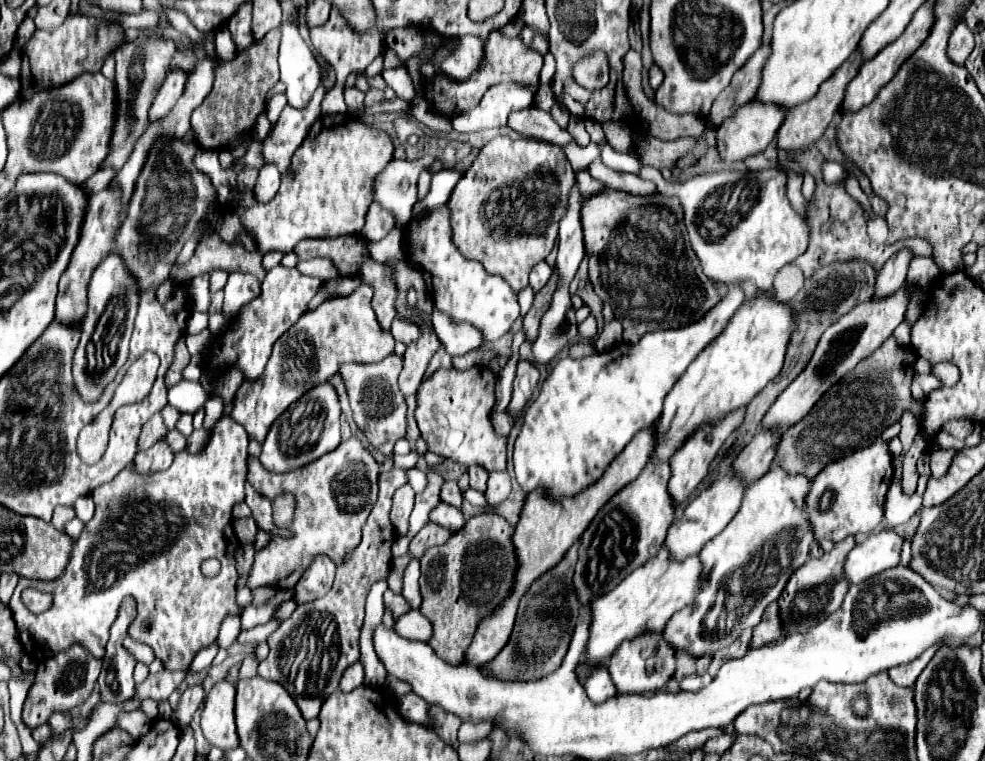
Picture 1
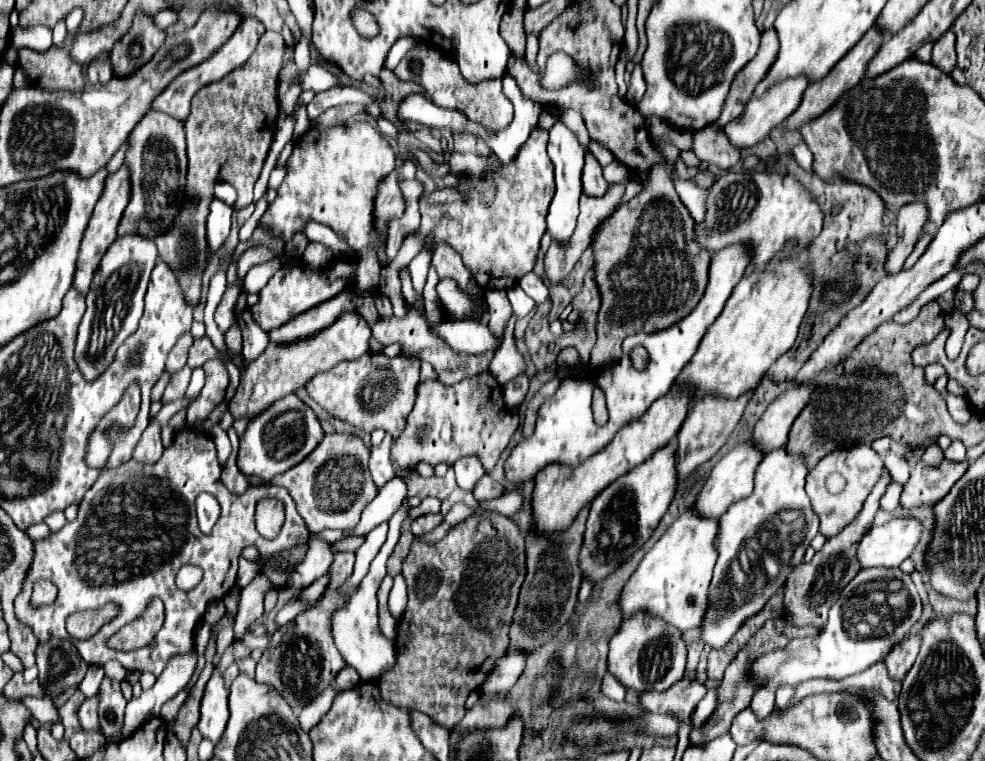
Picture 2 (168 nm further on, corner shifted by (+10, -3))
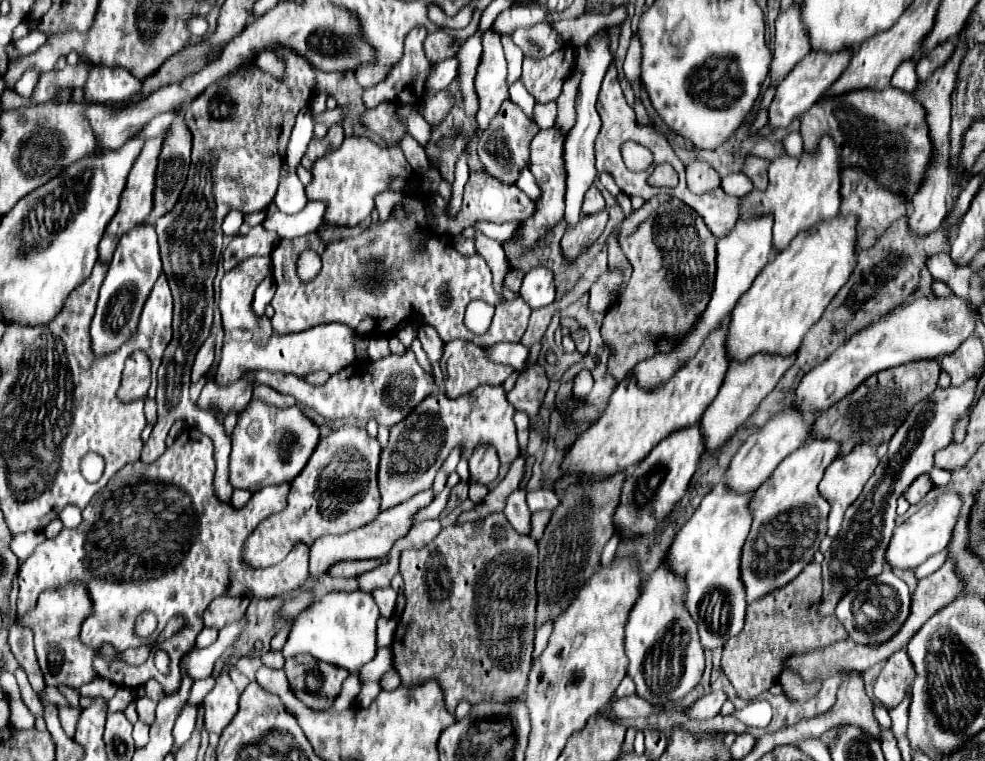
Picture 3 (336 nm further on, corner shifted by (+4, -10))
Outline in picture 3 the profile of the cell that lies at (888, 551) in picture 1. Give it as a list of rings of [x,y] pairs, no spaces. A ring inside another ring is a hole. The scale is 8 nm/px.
[[[942,493],[938,499],[934,499],[932,503],[924,505],[918,513],[908,517],[902,525],[894,529],[894,535],[886,549],[886,563],[894,569],[916,569],[930,555],[936,555],[942,549],[946,549],[956,523],[958,509],[960,509],[960,499],[956,497],[956,493]]]

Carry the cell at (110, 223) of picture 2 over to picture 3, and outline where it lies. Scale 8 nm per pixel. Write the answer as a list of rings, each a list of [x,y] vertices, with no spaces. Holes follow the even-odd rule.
[[[162,137],[146,141],[144,147],[142,147],[142,151],[140,151],[140,155],[138,155],[138,159],[134,161],[134,167],[130,169],[126,187],[124,187],[124,191],[122,191],[122,195],[120,195],[118,211],[116,211],[114,219],[108,223],[108,227],[106,227],[106,231],[104,231],[104,237],[102,237],[102,241],[100,241],[100,247],[98,247],[98,261],[100,261],[102,265],[108,265],[108,263],[110,263],[118,239],[120,239],[126,231],[130,231],[130,229],[134,229],[136,225],[140,225],[140,223],[148,217],[148,213],[150,213],[150,209],[152,209],[154,173],[156,173],[156,163],[158,163],[160,145],[162,145]]]

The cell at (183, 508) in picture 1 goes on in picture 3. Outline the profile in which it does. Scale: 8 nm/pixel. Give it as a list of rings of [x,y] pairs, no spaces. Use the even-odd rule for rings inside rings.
[[[192,429],[192,431],[182,431],[182,435],[178,435],[178,439],[174,441],[174,445],[168,447],[166,453],[164,453],[160,459],[156,459],[154,463],[144,465],[142,461],[138,461],[138,463],[130,463],[130,465],[126,465],[124,469],[120,469],[120,471],[110,479],[110,483],[108,483],[102,491],[98,491],[98,495],[94,495],[94,499],[92,499],[92,501],[88,503],[88,507],[82,511],[80,529],[78,529],[78,527],[76,527],[76,529],[64,529],[58,537],[48,539],[48,541],[44,541],[42,545],[38,545],[36,551],[20,565],[20,573],[18,573],[20,593],[18,593],[18,599],[16,599],[16,611],[18,611],[18,615],[24,615],[26,611],[34,609],[34,603],[38,601],[38,595],[40,595],[42,587],[64,587],[66,583],[82,581],[82,583],[86,585],[88,593],[90,593],[92,609],[94,609],[92,615],[90,615],[88,619],[84,619],[82,631],[80,631],[80,641],[82,641],[84,645],[88,645],[88,647],[94,647],[94,649],[96,649],[96,647],[100,647],[104,641],[116,645],[116,649],[120,649],[120,651],[124,651],[126,647],[136,647],[136,645],[140,645],[140,643],[142,643],[142,637],[136,635],[134,625],[136,625],[136,619],[138,619],[144,611],[150,611],[150,613],[154,613],[154,615],[158,617],[158,629],[156,629],[156,633],[158,633],[172,617],[180,617],[180,619],[184,621],[182,629],[180,629],[176,635],[172,635],[170,639],[166,639],[166,641],[162,643],[162,649],[164,649],[164,651],[168,653],[168,657],[170,657],[170,673],[168,673],[168,675],[162,675],[162,673],[154,667],[154,661],[146,661],[144,665],[138,665],[138,667],[134,667],[134,669],[126,669],[126,677],[110,677],[110,681],[120,683],[120,685],[124,685],[124,687],[140,687],[140,685],[144,685],[148,679],[156,679],[156,681],[164,687],[164,693],[166,693],[166,695],[172,693],[172,691],[176,691],[178,685],[180,685],[180,683],[178,683],[178,675],[180,675],[180,671],[178,671],[178,661],[180,661],[180,657],[182,657],[186,651],[190,651],[190,649],[194,647],[196,635],[204,629],[202,613],[206,611],[206,607],[210,605],[212,599],[216,599],[216,597],[220,597],[220,595],[232,595],[232,597],[236,597],[236,595],[246,595],[246,593],[254,593],[254,597],[258,597],[258,599],[270,599],[270,597],[276,597],[276,595],[282,595],[282,593],[292,593],[292,591],[300,589],[300,587],[306,583],[306,579],[308,579],[310,547],[302,542],[296,544],[292,551],[288,553],[288,557],[286,557],[280,565],[274,565],[274,567],[246,567],[246,559],[242,559],[242,547],[244,547],[248,535],[258,527],[258,523],[260,523],[262,519],[266,519],[268,515],[272,515],[272,513],[276,513],[276,511],[282,511],[282,507],[286,507],[286,495],[289,493],[290,485],[284,483],[278,486],[265,487],[257,493],[254,493],[250,501],[246,503],[242,509],[234,509],[230,503],[220,501],[220,499],[216,497],[216,493],[214,493],[214,471],[216,471],[216,465],[214,465],[212,439],[210,439],[208,435],[204,435],[204,433],[196,433],[194,429]]]

